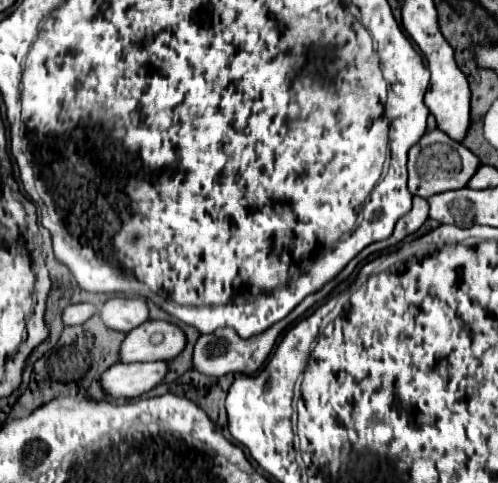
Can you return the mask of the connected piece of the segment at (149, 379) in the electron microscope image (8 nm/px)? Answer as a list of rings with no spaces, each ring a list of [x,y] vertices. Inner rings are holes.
[[[166,362],[114,364],[100,376],[100,388],[112,398],[136,398],[152,390],[166,374]]]

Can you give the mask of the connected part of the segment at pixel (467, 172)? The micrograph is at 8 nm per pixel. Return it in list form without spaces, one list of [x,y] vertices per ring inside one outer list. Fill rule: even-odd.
[[[434,130],[430,134],[424,134],[420,138],[420,142],[414,144],[408,152],[408,188],[412,194],[422,196],[422,198],[430,198],[430,196],[446,192],[446,190],[464,188],[468,178],[476,172],[476,166],[480,166],[480,160],[466,146],[452,140],[442,130]],[[452,150],[458,152],[458,156],[460,156],[460,170],[458,170],[458,166],[454,166],[450,162]],[[420,158],[428,158],[428,160],[420,160]]]

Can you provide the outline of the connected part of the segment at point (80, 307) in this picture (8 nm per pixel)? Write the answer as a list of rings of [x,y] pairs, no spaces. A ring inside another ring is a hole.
[[[72,304],[68,308],[64,308],[62,312],[62,322],[64,326],[76,326],[76,324],[84,324],[92,314],[96,314],[98,308],[94,304]]]

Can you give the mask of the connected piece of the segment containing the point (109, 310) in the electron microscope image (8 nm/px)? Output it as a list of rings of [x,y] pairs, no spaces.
[[[112,298],[100,306],[100,318],[112,330],[130,332],[148,320],[148,306],[140,298]]]

